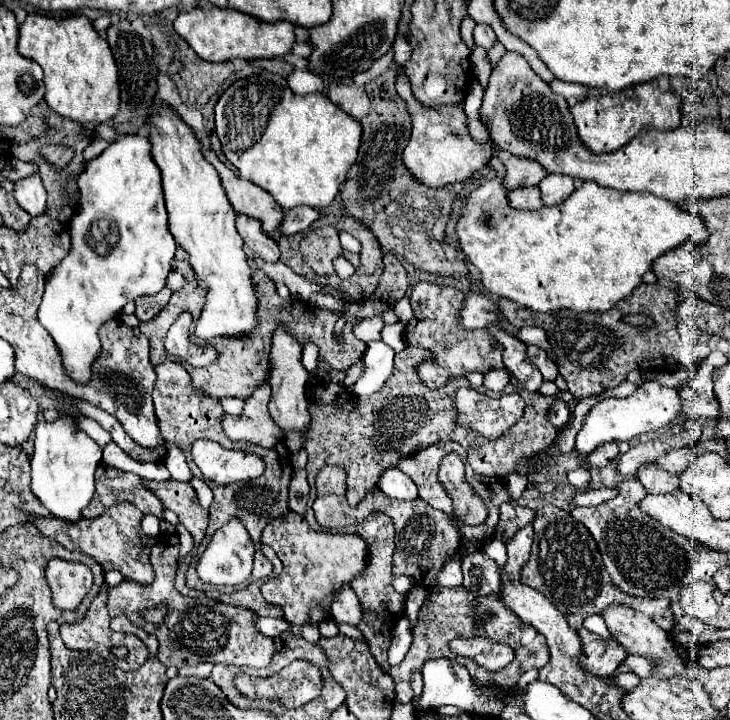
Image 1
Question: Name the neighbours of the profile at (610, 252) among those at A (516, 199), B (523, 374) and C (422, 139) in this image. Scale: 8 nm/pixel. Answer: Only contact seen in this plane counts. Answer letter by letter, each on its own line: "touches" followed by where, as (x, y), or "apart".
A: touches (519, 208)
B: apart
C: touches (490, 158)

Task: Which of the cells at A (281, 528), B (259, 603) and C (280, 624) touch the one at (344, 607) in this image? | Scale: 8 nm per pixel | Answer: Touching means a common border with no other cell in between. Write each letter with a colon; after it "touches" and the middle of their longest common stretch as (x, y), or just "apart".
A: touches (332, 597)
B: apart
C: apart

